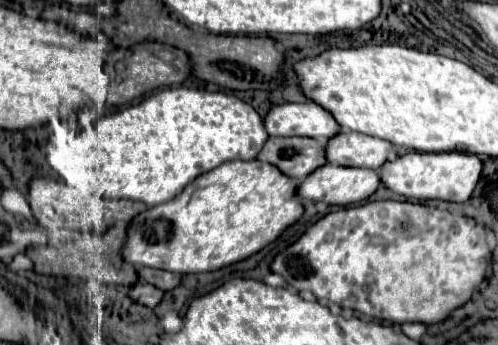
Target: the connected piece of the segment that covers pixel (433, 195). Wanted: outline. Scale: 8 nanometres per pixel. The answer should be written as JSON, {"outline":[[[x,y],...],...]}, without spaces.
{"outline":[[[406,153],[388,161],[380,179],[382,185],[398,195],[412,199],[442,199],[442,201],[468,201],[474,187],[482,177],[482,159],[464,153]]]}

